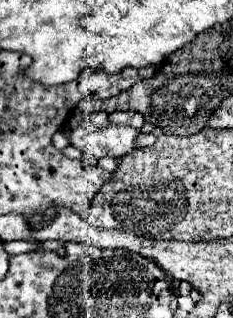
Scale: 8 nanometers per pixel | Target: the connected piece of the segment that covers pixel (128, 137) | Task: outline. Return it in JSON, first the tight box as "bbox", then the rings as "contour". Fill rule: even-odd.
{"bbox":[71,121,139,157],"contour":[[[83,121],[71,131],[71,145],[81,149],[85,157],[123,157],[133,151],[133,143],[139,131],[127,125],[95,127],[91,121]]]}

